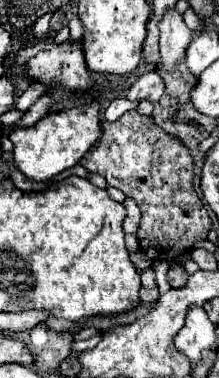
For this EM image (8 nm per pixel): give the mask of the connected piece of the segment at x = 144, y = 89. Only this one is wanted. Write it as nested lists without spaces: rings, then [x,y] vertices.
[[[146,72],[128,90],[126,98],[134,102],[140,102],[140,100],[156,102],[162,96],[162,92],[164,92],[164,80],[158,76],[158,72]]]

